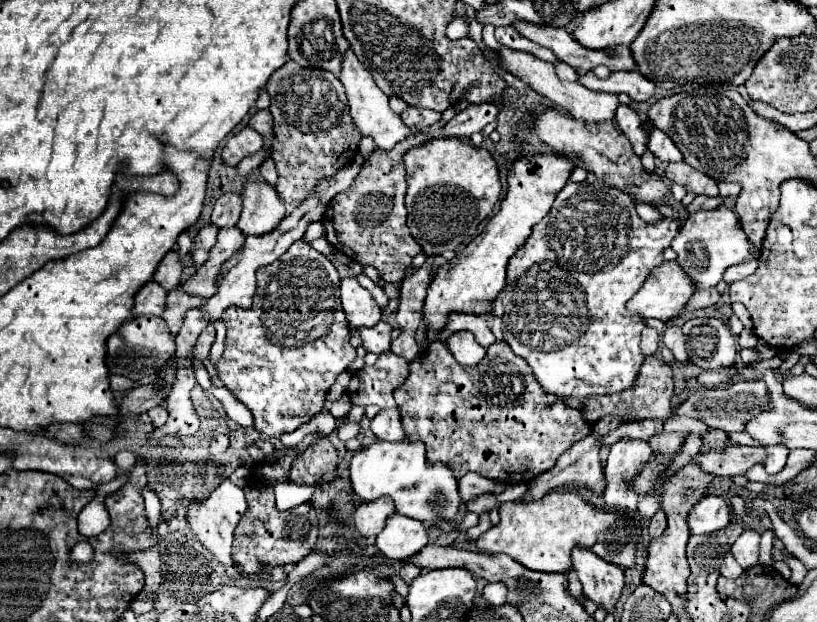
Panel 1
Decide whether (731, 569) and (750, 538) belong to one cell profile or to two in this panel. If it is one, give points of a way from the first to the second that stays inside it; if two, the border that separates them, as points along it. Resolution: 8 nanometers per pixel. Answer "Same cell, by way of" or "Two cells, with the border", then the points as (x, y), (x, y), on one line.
Two cells, with the border (730, 552), (733, 554), (733, 557), (737, 560), (737, 563), (739, 563), (739, 565), (741, 565), (741, 567), (743, 567), (743, 569), (745, 570)

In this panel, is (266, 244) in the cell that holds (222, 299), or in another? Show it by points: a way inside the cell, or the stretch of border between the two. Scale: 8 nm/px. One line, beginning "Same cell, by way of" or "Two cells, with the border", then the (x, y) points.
Same cell, by way of (249, 272)

